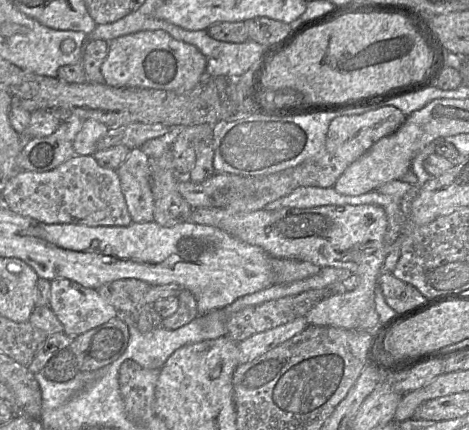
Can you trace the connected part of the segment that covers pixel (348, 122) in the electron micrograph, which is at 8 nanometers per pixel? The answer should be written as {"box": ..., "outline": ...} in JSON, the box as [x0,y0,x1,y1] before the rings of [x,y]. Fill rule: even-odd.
{"box":[212,106,406,213],"outline":[[[384,106],[361,114],[337,116],[329,124],[325,147],[318,155],[283,171],[252,177],[250,185],[234,186],[233,193],[229,189],[222,189],[214,194],[212,207],[236,213],[252,212],[264,209],[268,203],[287,196],[299,187],[333,187],[338,177],[351,163],[379,139],[395,132],[404,123],[406,117],[394,106]]]}

